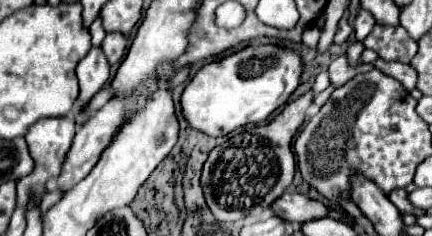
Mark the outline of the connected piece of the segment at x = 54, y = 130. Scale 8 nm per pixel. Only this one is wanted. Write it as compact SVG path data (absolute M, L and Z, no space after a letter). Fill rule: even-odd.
M59 116L59 118L43 118L27 130L25 140L35 160L35 170L17 182L17 206L26 206L29 201L29 192L33 188L43 188L51 178L57 178L61 172L61 164L65 162L65 154L71 148L75 136L75 118L73 116Z

